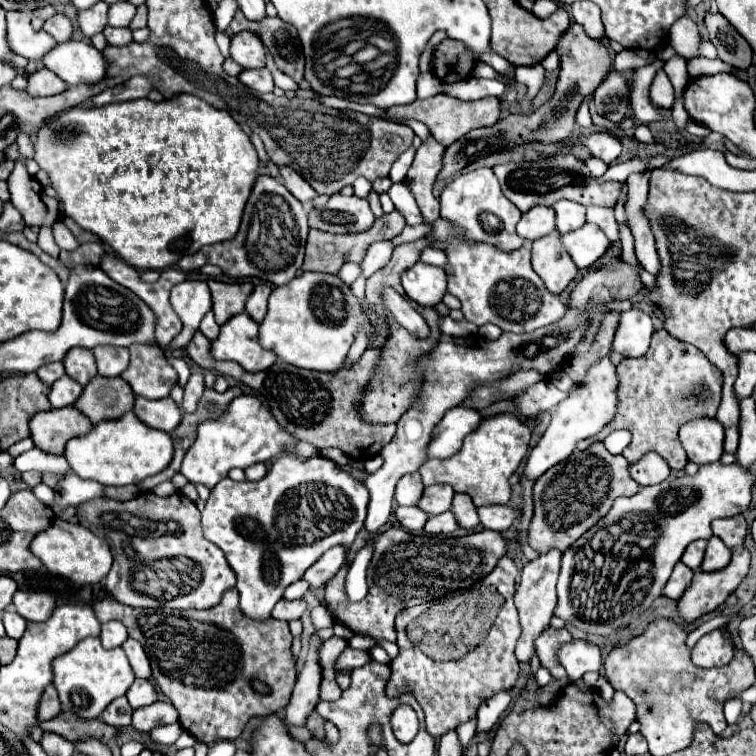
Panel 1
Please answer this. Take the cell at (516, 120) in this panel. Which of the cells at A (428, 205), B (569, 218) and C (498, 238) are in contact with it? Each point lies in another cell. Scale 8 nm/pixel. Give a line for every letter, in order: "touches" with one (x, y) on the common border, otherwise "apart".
A: touches (440, 167)
B: apart
C: touches (451, 178)

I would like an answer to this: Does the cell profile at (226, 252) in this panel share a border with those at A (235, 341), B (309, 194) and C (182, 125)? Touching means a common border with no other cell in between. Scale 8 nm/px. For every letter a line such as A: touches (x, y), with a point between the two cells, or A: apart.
A: apart
B: touches (292, 193)
C: touches (236, 231)

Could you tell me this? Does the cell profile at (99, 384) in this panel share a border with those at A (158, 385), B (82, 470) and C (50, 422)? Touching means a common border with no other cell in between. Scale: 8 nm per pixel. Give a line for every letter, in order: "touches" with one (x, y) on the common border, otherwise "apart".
A: touches (128, 384)
B: touches (113, 418)
C: touches (84, 414)

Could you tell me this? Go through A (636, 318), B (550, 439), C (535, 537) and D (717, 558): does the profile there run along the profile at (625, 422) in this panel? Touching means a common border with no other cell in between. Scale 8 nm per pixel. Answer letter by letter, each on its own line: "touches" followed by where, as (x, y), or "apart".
A: touches (646, 351)
B: touches (614, 413)
C: touches (588, 445)
D: apart

